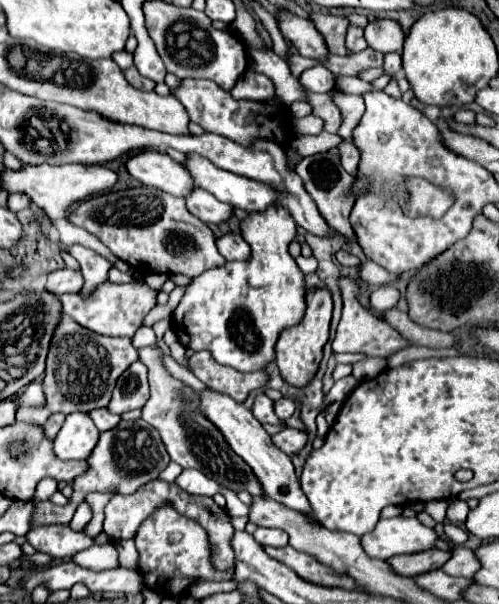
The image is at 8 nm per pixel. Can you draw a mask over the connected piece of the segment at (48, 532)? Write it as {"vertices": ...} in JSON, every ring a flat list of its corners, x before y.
{"vertices":[[39,526,27,532,29,544,33,544,39,552,51,554,55,558,73,556,93,544,93,538,83,532,75,532,67,526]]}

